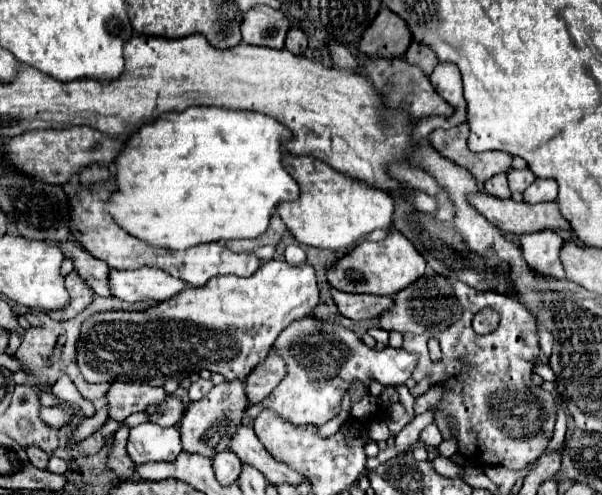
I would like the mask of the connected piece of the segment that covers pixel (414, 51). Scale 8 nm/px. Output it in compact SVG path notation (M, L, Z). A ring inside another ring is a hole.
M412 43L408 47L408 51L404 53L404 59L410 63L410 65L416 65L420 67L426 75L430 75L434 71L434 67L438 65L438 59L434 55L434 51L430 51L426 45L420 45L420 43Z

